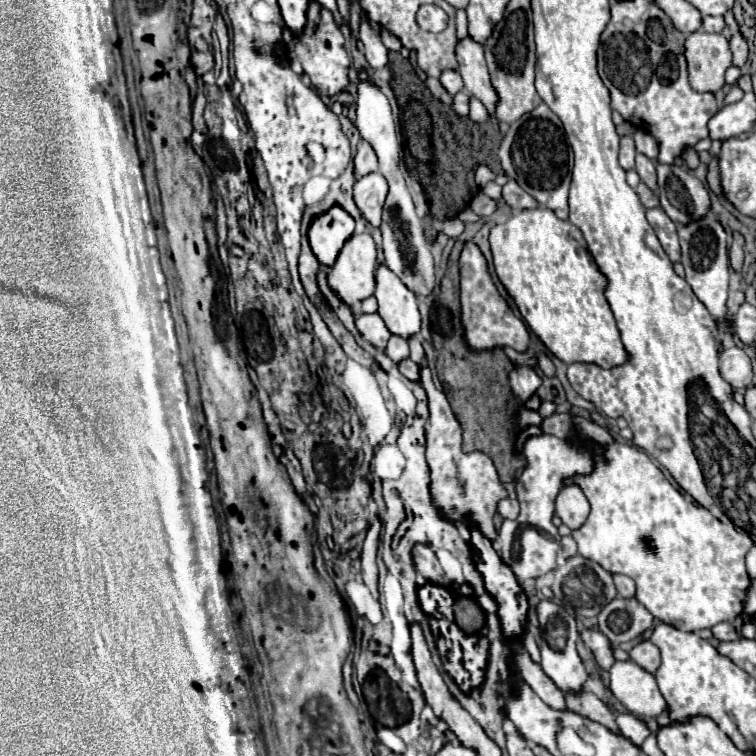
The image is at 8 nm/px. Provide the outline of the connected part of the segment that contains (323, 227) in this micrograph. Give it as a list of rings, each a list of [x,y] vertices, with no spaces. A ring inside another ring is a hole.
[[[332,206],[324,216],[316,218],[308,230],[312,252],[322,266],[332,266],[344,242],[354,232],[354,218],[340,206]]]

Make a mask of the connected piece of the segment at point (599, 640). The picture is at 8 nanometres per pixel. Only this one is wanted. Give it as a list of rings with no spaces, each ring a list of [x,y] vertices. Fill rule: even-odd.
[[[584,630],[582,632],[582,640],[584,644],[594,652],[600,668],[608,670],[614,664],[612,658],[612,650],[610,650],[610,640],[602,634],[602,632],[594,632],[594,630]]]

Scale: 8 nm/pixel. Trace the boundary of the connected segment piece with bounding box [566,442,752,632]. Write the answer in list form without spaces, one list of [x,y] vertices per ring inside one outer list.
[[[626,442],[604,446],[604,454],[596,456],[594,472],[588,476],[574,476],[566,480],[566,484],[578,484],[592,508],[588,520],[578,530],[572,530],[578,552],[588,560],[598,562],[610,574],[626,574],[634,578],[636,600],[654,618],[678,630],[696,632],[712,628],[718,622],[732,622],[742,614],[744,598],[750,586],[744,564],[744,556],[752,546],[750,536],[746,532],[738,532],[734,526],[722,524],[706,508],[686,500],[640,448]]]

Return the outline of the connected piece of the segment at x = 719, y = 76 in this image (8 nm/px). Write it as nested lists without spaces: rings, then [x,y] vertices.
[[[696,30],[686,38],[690,86],[698,92],[716,92],[724,86],[724,72],[732,64],[728,40],[722,34]]]

